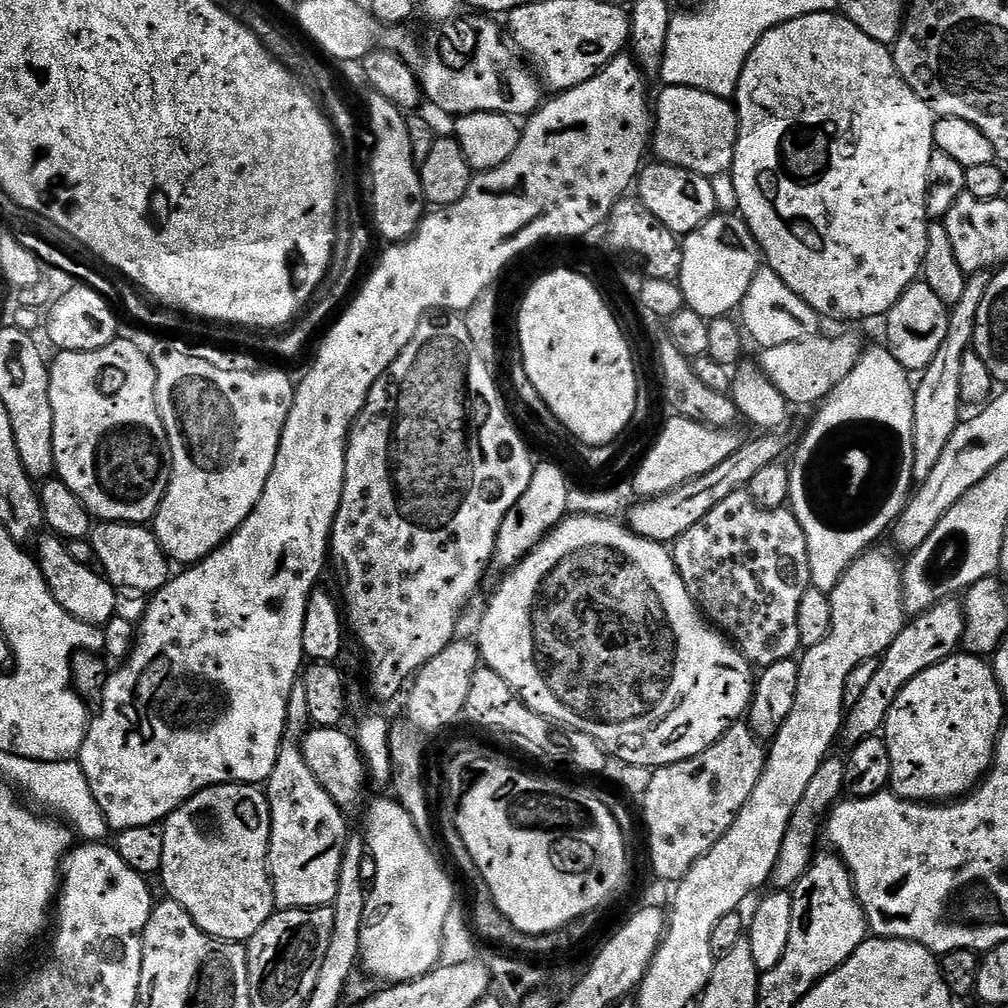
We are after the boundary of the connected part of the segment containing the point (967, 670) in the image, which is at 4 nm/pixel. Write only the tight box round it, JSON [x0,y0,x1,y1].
[882,654,1006,802]

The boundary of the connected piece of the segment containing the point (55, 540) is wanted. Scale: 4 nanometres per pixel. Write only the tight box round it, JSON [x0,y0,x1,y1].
[34,534,118,626]

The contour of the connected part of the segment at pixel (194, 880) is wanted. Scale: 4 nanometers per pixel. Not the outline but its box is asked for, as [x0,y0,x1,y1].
[158,784,276,942]

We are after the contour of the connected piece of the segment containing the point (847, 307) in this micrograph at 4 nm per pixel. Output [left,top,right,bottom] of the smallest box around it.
[730,11,938,320]

